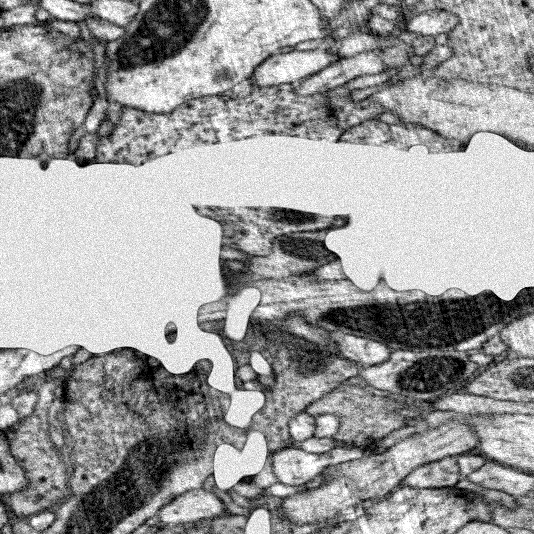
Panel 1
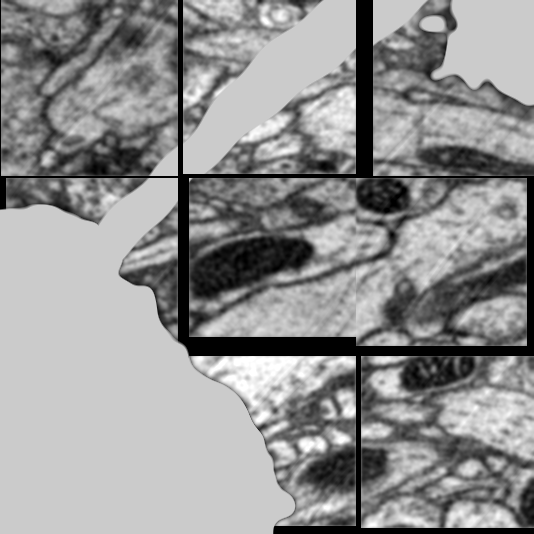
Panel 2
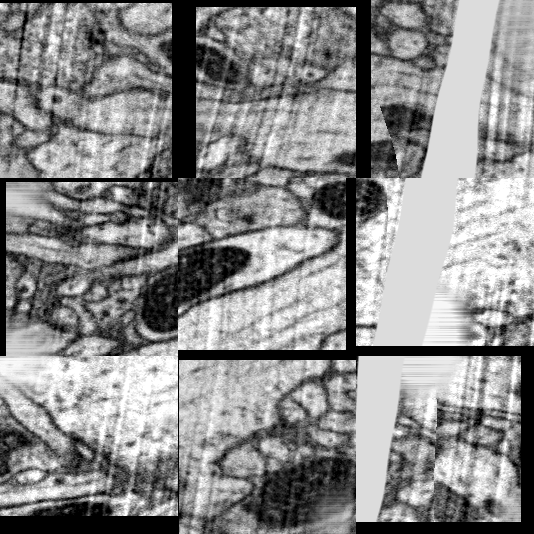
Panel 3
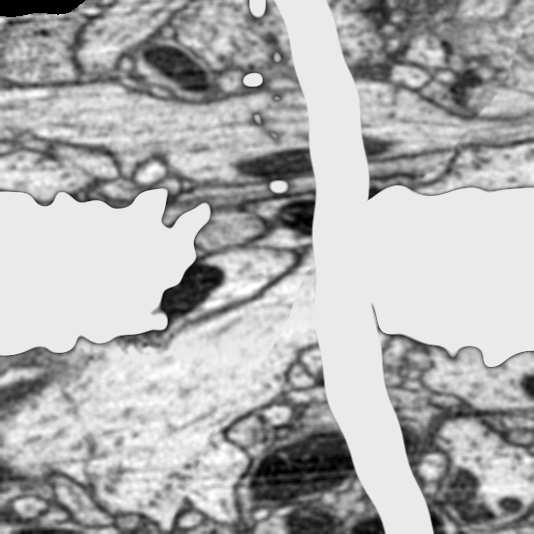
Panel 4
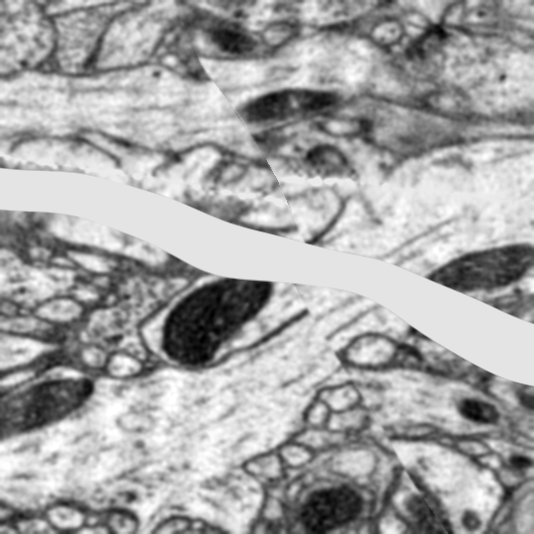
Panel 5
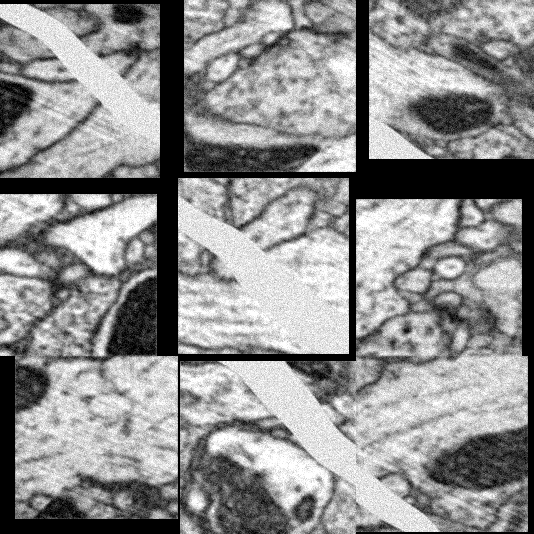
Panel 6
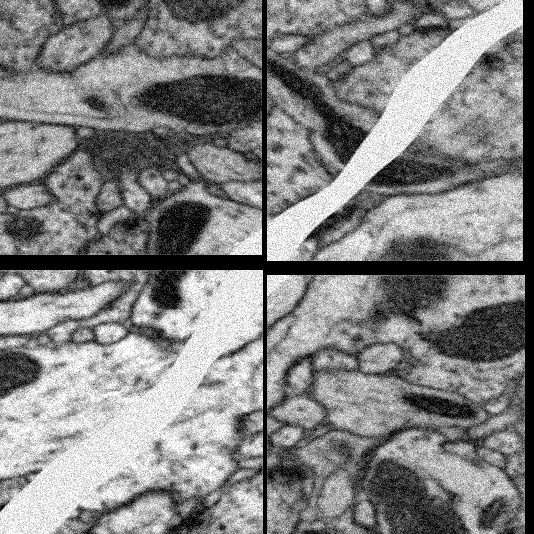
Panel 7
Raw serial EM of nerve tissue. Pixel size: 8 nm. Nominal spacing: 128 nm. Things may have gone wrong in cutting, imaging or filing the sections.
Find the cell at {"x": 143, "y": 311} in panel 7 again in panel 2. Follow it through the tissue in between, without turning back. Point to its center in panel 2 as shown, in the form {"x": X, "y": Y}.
{"x": 217, "y": 272}

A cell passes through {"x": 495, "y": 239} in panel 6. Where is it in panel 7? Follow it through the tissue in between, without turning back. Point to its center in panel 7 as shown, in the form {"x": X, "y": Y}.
{"x": 302, "y": 411}

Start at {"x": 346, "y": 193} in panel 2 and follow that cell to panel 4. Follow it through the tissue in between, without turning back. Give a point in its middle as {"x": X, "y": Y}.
{"x": 219, "y": 229}

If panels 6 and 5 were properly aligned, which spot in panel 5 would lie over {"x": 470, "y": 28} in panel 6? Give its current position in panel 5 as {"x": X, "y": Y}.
{"x": 264, "y": 23}

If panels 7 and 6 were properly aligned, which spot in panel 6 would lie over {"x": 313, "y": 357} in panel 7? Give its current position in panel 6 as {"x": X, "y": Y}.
{"x": 115, "y": 158}

